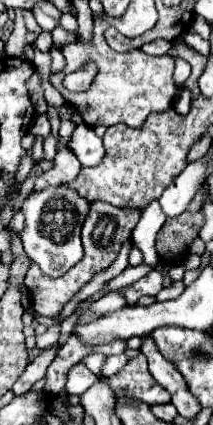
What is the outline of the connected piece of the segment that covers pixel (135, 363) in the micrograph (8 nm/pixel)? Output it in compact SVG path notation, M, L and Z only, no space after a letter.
M139 354L137 358L131 358L129 364L115 376L105 378L113 386L115 396L123 390L127 396L143 400L147 404L167 404L171 402L171 394L163 390L153 376L147 370L147 358Z

